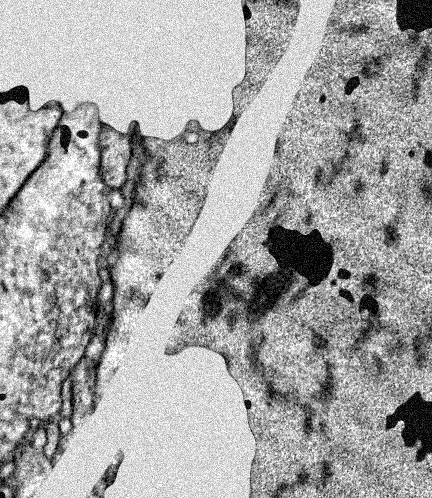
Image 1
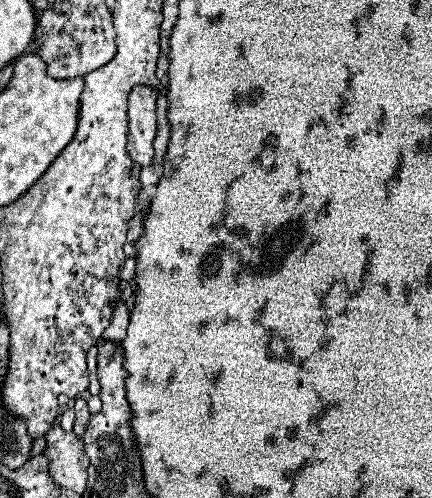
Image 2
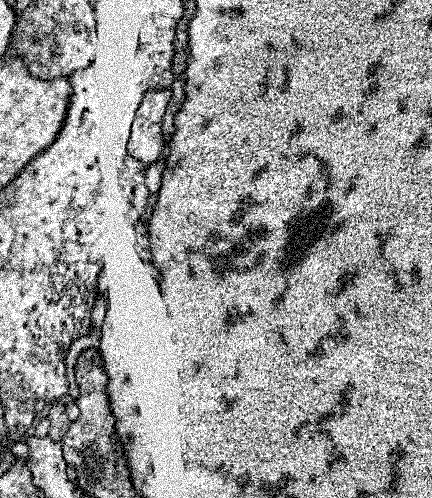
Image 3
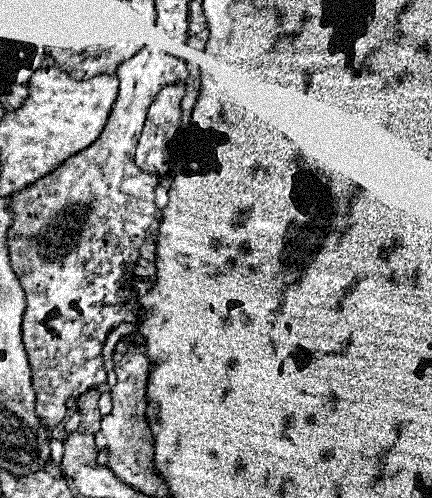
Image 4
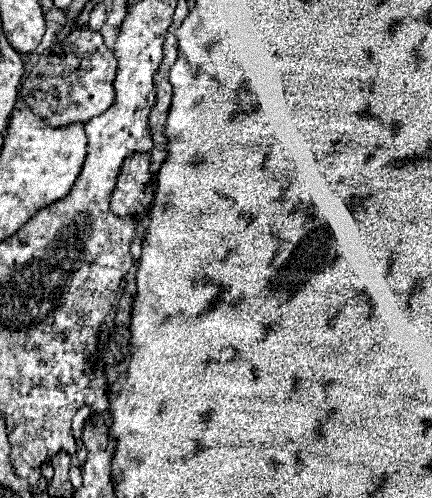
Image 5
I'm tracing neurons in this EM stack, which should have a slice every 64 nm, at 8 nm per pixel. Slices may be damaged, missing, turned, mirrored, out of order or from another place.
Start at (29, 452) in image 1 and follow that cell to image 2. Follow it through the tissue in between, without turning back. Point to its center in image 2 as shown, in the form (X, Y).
(68, 456)

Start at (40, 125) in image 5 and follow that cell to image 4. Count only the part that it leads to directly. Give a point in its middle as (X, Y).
(63, 116)

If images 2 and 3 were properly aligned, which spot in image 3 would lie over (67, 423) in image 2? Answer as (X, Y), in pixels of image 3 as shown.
(43, 425)

